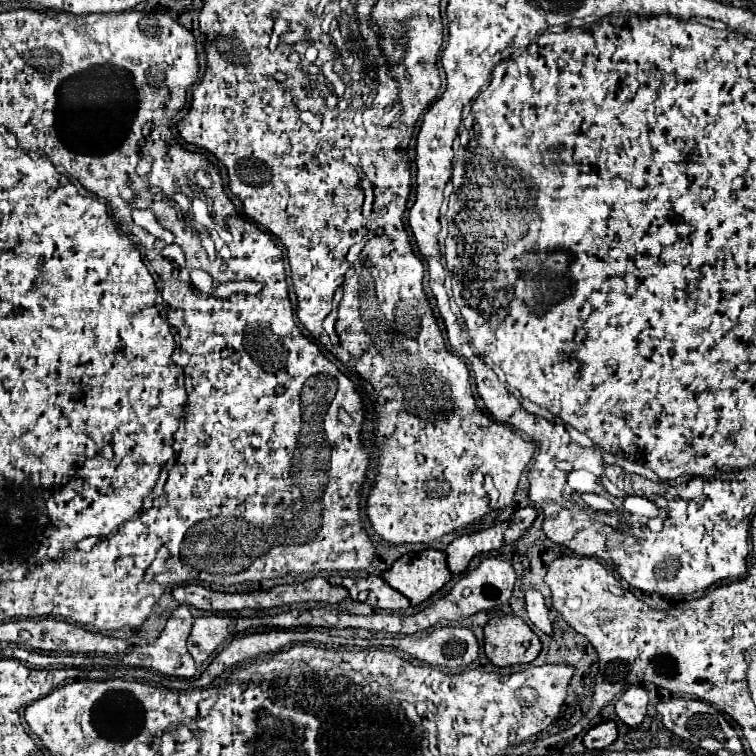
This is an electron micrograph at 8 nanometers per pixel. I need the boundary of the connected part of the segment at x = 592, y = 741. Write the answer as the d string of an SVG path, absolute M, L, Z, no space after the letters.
M602 722L594 728L590 728L586 732L586 736L582 738L582 744L588 750L604 750L606 746L610 746L616 740L616 722Z

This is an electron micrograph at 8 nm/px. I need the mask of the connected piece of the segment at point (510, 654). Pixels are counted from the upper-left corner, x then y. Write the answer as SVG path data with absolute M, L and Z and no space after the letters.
M518 616L492 618L484 628L486 658L498 666L528 664L540 654L540 640Z

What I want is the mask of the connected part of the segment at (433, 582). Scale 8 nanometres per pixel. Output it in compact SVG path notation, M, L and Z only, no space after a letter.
M422 550L398 558L382 578L404 594L412 606L418 606L450 582L452 574L442 550Z

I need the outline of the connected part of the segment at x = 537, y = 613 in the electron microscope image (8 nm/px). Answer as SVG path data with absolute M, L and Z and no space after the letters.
M536 590L526 592L526 612L530 622L540 628L544 634L552 634L552 622L548 618L548 608L544 606L544 596Z

